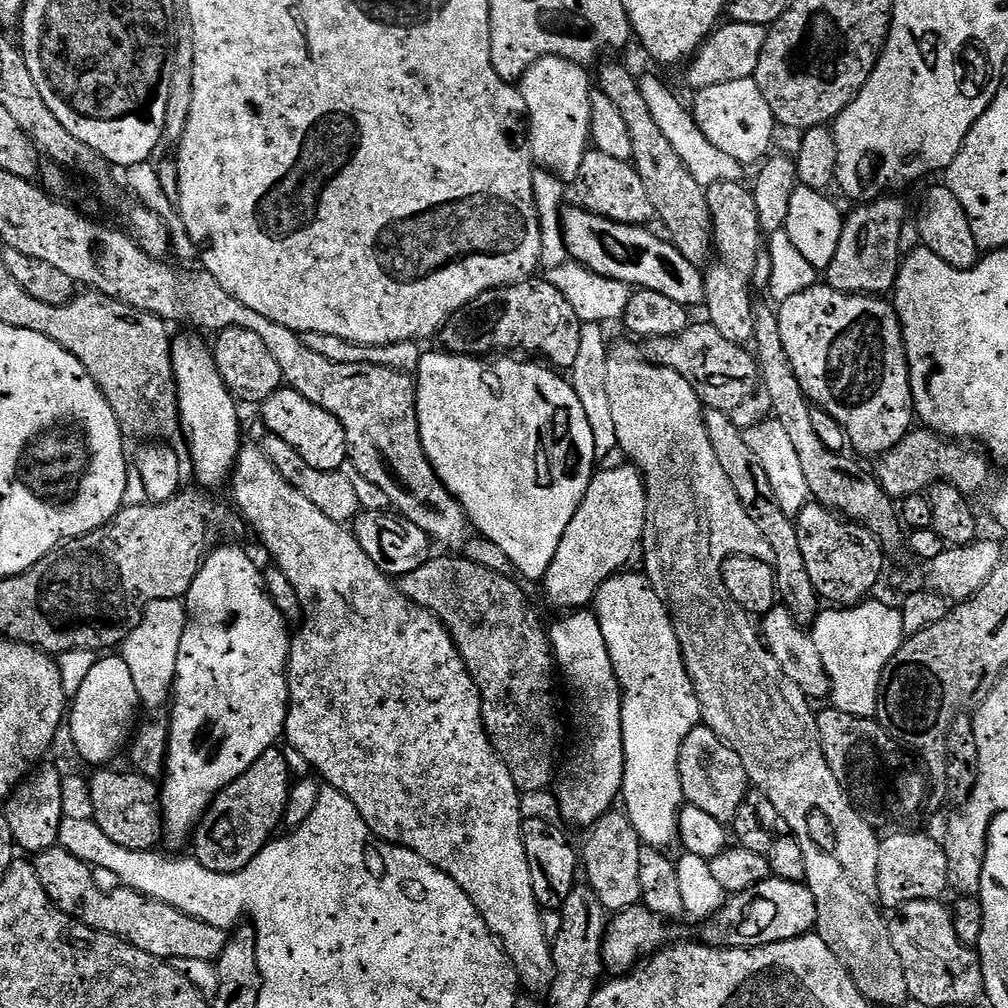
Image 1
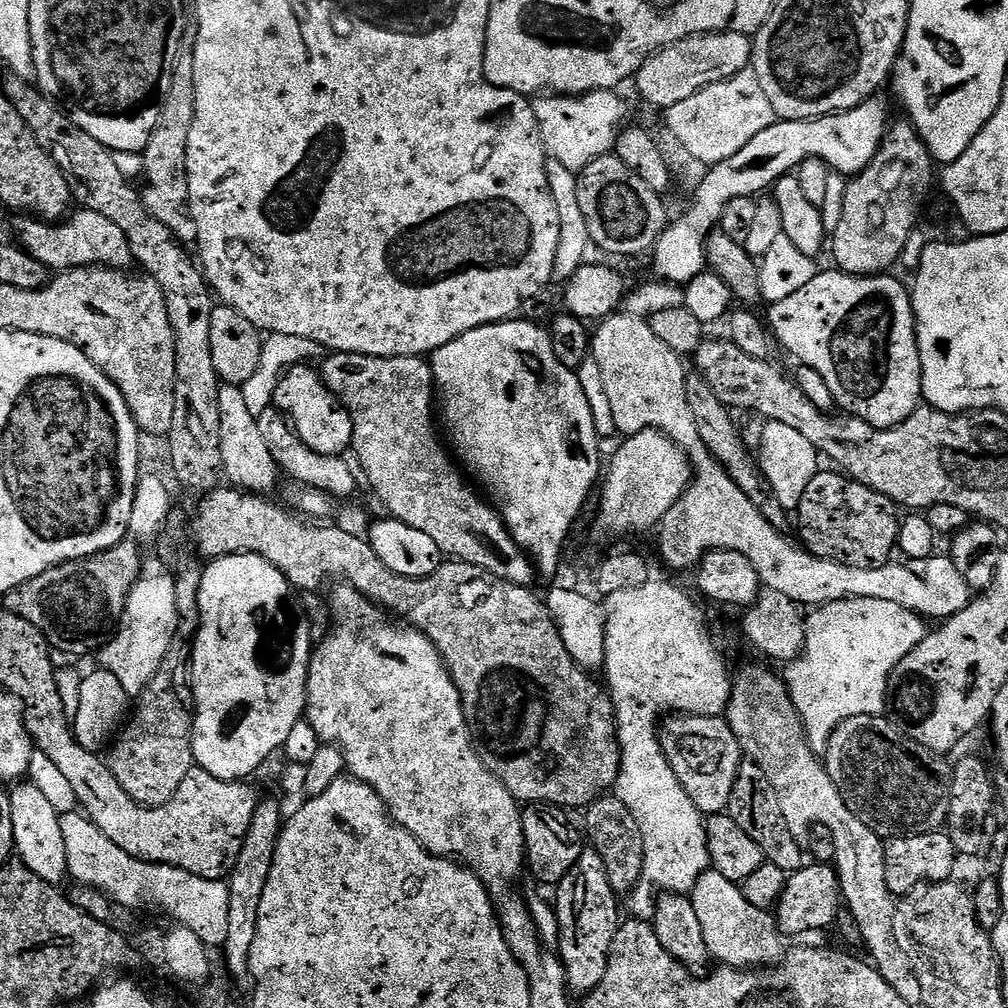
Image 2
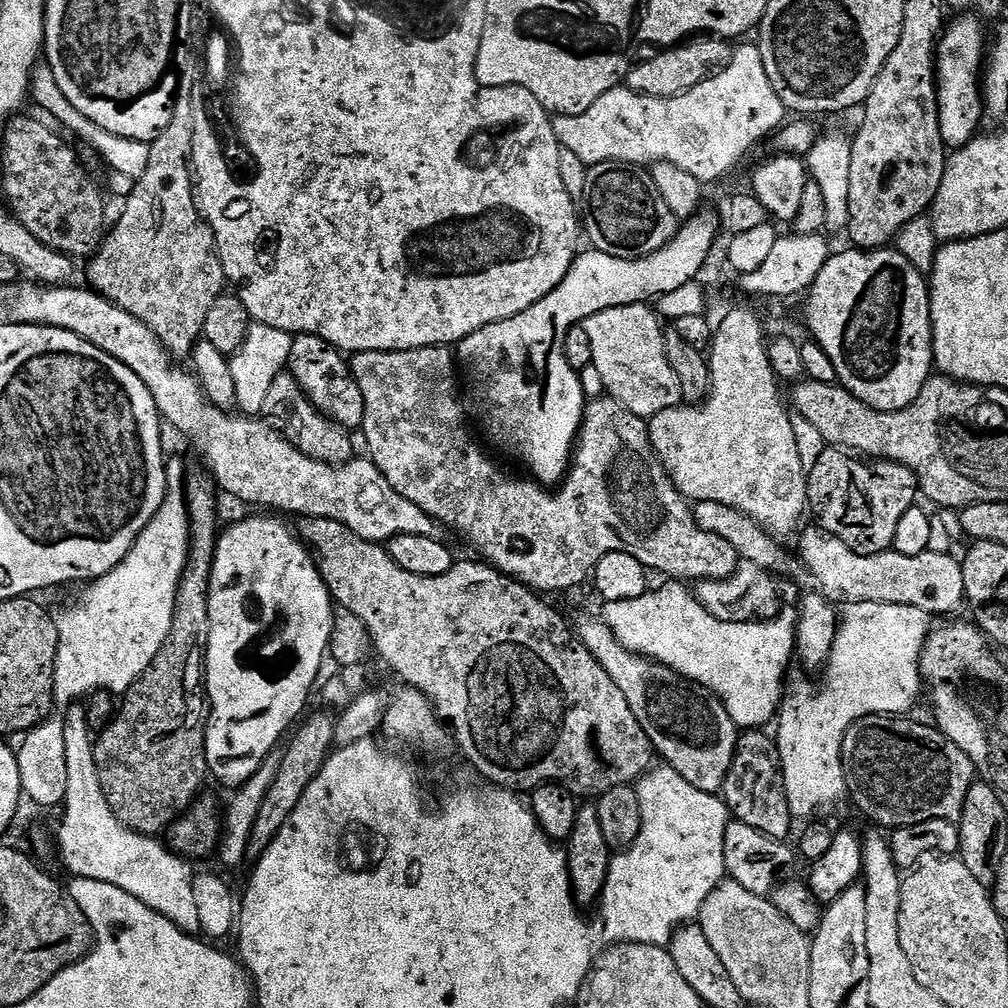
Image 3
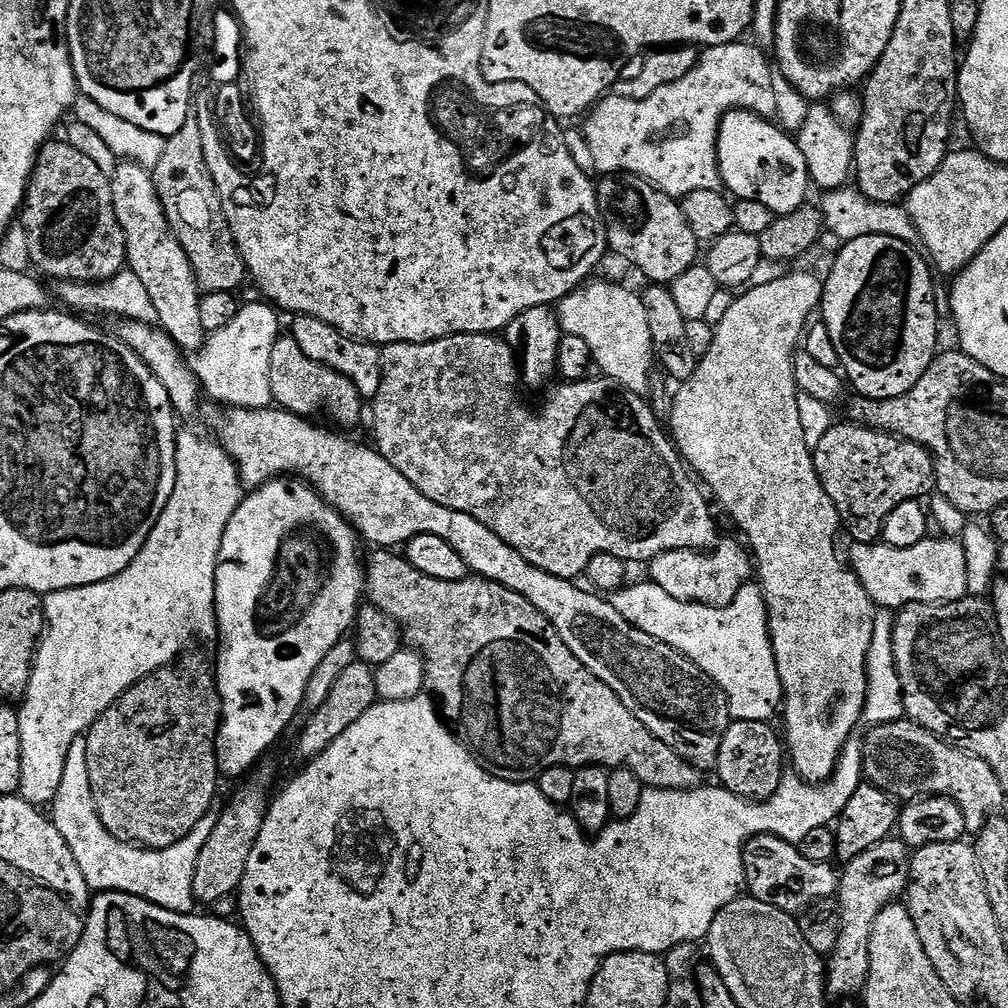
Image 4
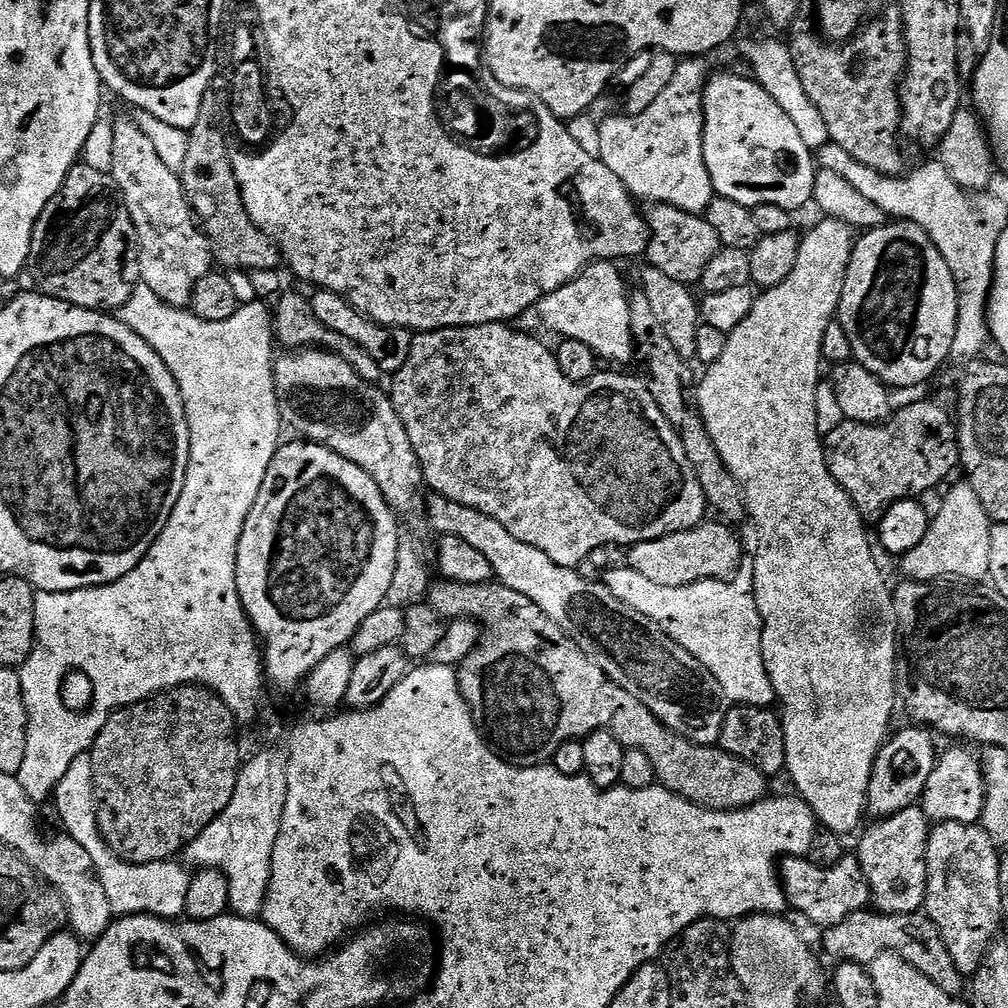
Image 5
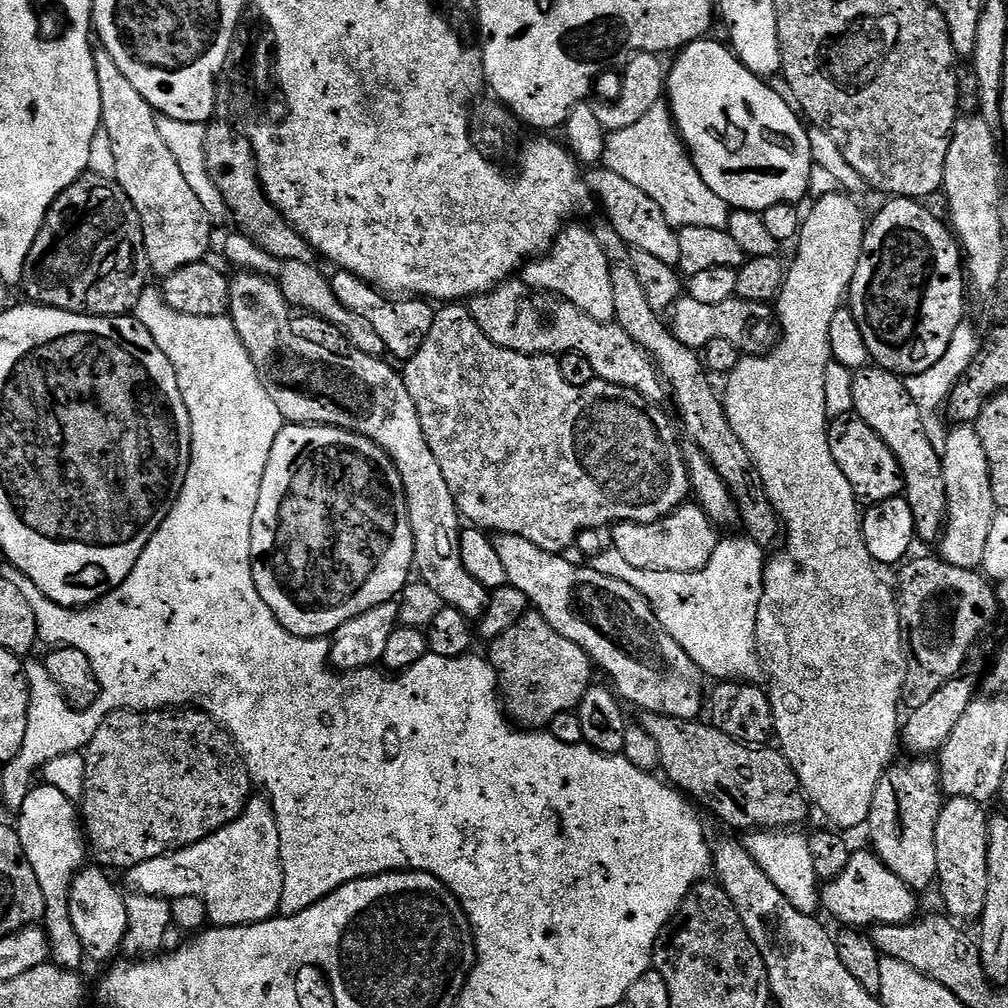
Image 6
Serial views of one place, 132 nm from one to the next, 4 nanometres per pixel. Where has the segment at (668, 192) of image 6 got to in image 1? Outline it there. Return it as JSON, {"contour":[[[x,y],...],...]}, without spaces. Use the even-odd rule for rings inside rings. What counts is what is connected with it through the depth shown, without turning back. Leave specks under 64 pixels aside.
{"contour":[[[543,56],[531,64],[518,81],[528,111],[528,140],[532,144],[535,167],[552,172],[565,182],[575,181],[582,170],[582,158],[590,150],[594,84],[588,81],[588,72],[583,64],[571,64],[557,56]],[[755,79],[738,82],[722,82],[718,86],[706,86],[695,93],[696,105],[690,111],[696,117],[696,125],[710,140],[730,158],[739,164],[759,165],[769,155],[768,147],[772,144],[772,135],[778,131],[774,114],[770,110],[770,102],[762,98],[762,90],[758,90]]]}

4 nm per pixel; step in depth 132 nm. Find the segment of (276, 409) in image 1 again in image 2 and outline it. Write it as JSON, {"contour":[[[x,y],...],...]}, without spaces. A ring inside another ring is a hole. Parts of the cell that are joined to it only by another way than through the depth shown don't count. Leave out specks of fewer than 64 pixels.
{"contour":[[[302,363],[288,369],[280,377],[271,403],[286,413],[302,442],[318,454],[343,457],[351,449],[354,422],[344,403],[328,389],[315,367]]]}

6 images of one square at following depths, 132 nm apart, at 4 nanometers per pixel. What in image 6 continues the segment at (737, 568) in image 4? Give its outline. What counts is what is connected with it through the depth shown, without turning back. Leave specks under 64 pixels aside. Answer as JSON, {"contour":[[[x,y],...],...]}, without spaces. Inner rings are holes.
{"contour":[[[685,502],[675,508],[669,516],[663,516],[653,524],[611,525],[612,542],[610,544],[618,554],[626,558],[631,566],[641,570],[662,570],[663,572],[693,572],[702,570],[716,552],[718,543],[717,525],[704,513],[703,508],[695,502]]]}

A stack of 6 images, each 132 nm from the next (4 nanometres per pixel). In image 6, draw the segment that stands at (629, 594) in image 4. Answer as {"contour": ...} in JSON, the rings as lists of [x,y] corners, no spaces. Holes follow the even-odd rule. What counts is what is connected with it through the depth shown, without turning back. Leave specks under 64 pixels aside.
{"contour":[[[739,534],[740,536],[732,536],[729,540],[721,539],[716,546],[716,552],[710,558],[708,565],[702,570],[694,570],[693,572],[663,572],[662,570],[641,570],[636,566],[631,566],[622,554],[613,548],[606,548],[600,555],[591,559],[590,567],[596,573],[605,574],[607,577],[616,578],[620,582],[630,585],[632,589],[638,590],[644,598],[646,598],[648,605],[652,608],[652,613],[658,618],[658,622],[662,626],[662,630],[666,630],[666,634],[670,634],[670,638],[674,638],[674,642],[678,642],[678,646],[682,646],[682,650],[686,650],[686,654],[695,664],[700,667],[701,672],[705,677],[711,678],[713,681],[723,682],[726,680],[739,680],[741,682],[756,682],[759,681],[764,674],[763,664],[760,660],[760,655],[757,650],[757,622],[758,622],[758,606],[762,598],[762,590],[764,589],[764,565],[766,563],[765,549],[749,540],[747,535]]]}

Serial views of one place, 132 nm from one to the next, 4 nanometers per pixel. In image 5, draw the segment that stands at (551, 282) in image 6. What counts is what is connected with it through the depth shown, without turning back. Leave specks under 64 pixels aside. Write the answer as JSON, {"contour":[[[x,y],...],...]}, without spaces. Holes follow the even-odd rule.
{"contour":[[[611,260],[587,264],[573,280],[543,296],[534,312],[550,331],[557,332],[557,337],[586,342],[601,361],[613,360],[616,363],[613,365],[624,366],[620,364],[631,361],[634,356],[628,302],[630,288],[624,285],[624,276],[616,268],[619,267]]]}

